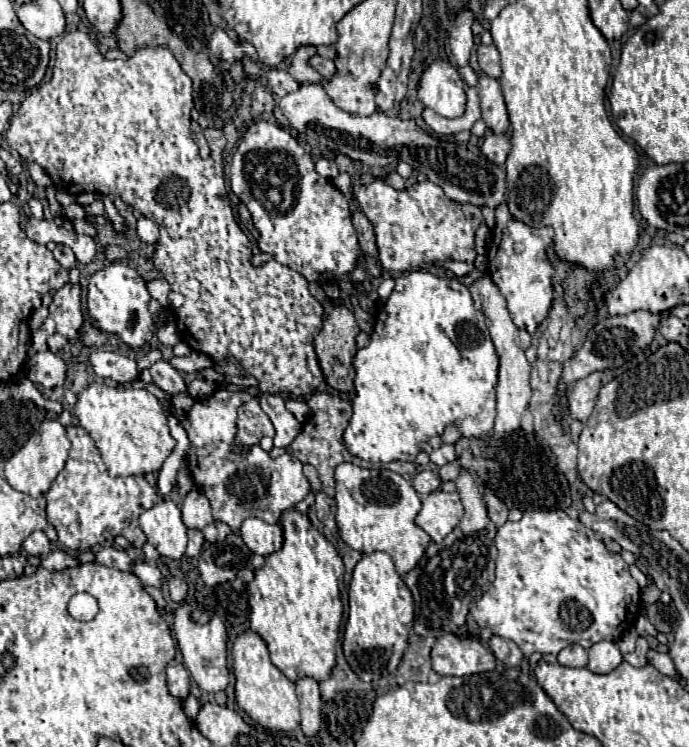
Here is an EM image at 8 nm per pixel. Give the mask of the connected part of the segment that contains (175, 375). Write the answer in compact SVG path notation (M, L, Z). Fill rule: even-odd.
M157 361L149 367L149 373L153 377L153 383L167 391L169 395L177 395L185 391L185 381L179 371L175 371L167 361Z

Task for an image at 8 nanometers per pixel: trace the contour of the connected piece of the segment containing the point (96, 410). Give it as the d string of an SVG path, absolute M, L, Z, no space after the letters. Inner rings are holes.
M89 381L89 385L77 395L73 413L77 415L79 425L95 441L113 477L159 471L175 447L175 441L169 435L167 417L157 397L141 385L127 385L125 389L117 389L101 381Z

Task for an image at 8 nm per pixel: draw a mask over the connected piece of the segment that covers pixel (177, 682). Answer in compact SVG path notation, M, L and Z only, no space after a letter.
M181 663L167 665L167 685L175 697L185 699L189 695L189 671Z

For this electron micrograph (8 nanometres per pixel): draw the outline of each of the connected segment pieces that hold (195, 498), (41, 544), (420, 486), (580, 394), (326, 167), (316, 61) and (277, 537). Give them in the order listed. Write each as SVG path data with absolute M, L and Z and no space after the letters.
M197 489L187 493L181 511L183 511L183 521L189 529L203 529L205 525L209 525L213 521L211 505L209 505L207 497Z
M33 531L25 541L23 541L23 551L27 555L47 555L51 551L51 543L43 531Z
M421 469L413 479L411 479L411 485L413 489L419 493L419 495L429 495L433 491L437 491L441 487L441 479L435 471L431 469Z
M595 371L589 377L585 377L573 385L573 389L569 391L569 397L567 397L567 415L571 419L579 419L583 423L589 419L589 415L595 407L599 389L603 385L601 379L603 379L603 373Z
M319 159L319 161L315 163L315 169L317 169L317 173L319 173L321 177L325 177L325 179L335 179L335 177L337 177L337 165L335 165L333 161Z
M319 55L309 57L309 65L311 65L315 71L319 71L323 77L331 77L331 75L335 73L333 61L331 61L331 59L323 59L323 57L319 57Z
M251 517L243 521L239 533L245 545L257 555L265 557L281 547L281 527L277 523L269 525L257 517Z

